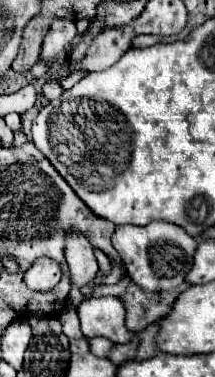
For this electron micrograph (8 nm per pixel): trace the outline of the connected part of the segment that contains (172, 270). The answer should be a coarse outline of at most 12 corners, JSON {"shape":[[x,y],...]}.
{"shape":[[168,221],[118,225],[112,245],[144,291],[170,291],[198,241]]}

